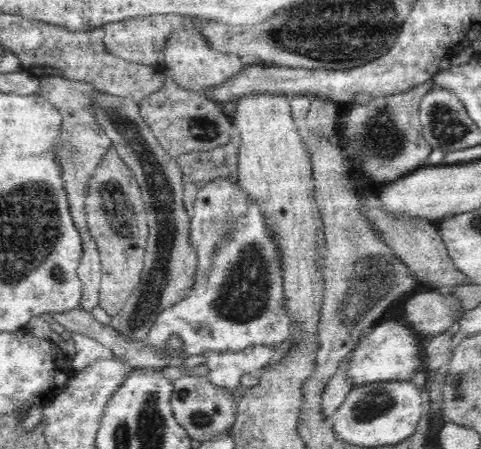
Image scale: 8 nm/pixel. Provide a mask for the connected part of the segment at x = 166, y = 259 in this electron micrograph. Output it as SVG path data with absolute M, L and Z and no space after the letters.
M100 93L95 96L95 119L137 178L149 226L142 278L126 300L125 308L111 318L109 325L128 340L144 340L158 316L190 294L195 280L197 253L190 245L191 218L184 209L182 171L141 117L138 100Z

